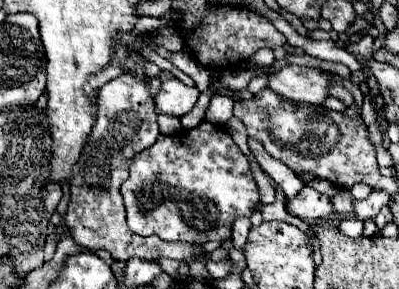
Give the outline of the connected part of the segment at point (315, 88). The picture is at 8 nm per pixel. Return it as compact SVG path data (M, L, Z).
M285 65L279 73L269 77L269 89L299 103L309 105L323 105L329 97L331 77L325 71L299 67L299 65Z

